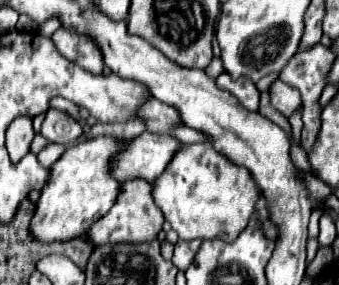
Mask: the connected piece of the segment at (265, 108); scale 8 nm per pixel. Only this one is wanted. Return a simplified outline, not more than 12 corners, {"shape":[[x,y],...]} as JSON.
{"shape":[[269,91],[262,93],[260,113],[286,129],[292,139],[290,123],[270,105]]}

